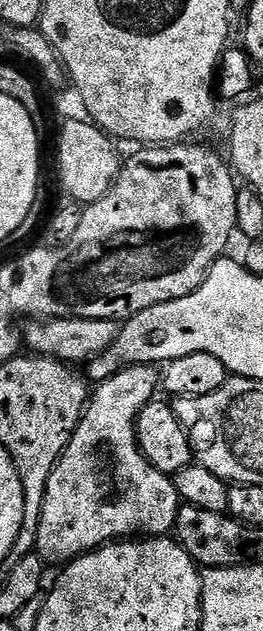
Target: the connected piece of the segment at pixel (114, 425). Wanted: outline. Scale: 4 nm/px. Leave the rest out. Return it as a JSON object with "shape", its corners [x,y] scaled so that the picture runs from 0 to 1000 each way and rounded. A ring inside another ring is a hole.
{"shape":[[[529,577],[483,580],[426,597],[399,599],[369,607],[361,618],[373,620],[338,626],[266,702],[183,754],[137,861],[137,876],[163,892],[262,894],[422,859],[494,856],[513,849],[631,849],[658,842],[684,800],[658,756],[578,742],[525,708],[525,661],[563,639],[589,635],[605,612],[608,599],[589,582]]]}

